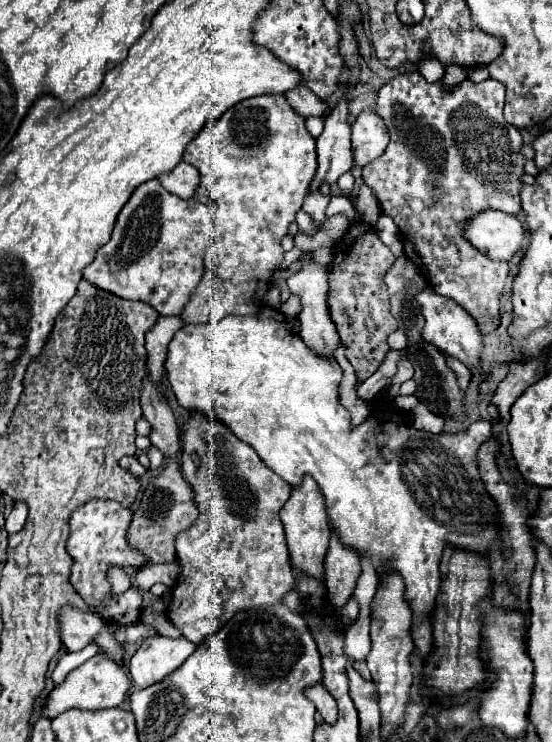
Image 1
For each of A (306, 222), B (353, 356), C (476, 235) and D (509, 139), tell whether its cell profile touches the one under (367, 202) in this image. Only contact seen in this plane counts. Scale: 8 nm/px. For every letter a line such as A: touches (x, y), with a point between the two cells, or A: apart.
A: apart
B: touches (367, 223)
C: apart
D: touches (375, 196)

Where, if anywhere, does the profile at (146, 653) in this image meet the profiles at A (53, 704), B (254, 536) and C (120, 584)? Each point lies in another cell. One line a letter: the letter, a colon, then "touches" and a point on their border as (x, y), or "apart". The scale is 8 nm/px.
A: touches (129, 676)
B: touches (189, 640)
C: apart

